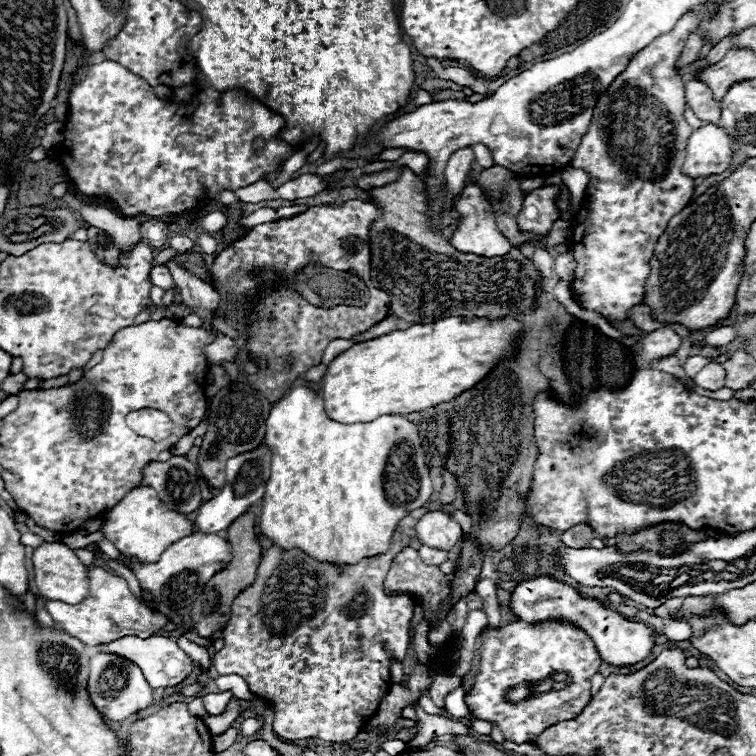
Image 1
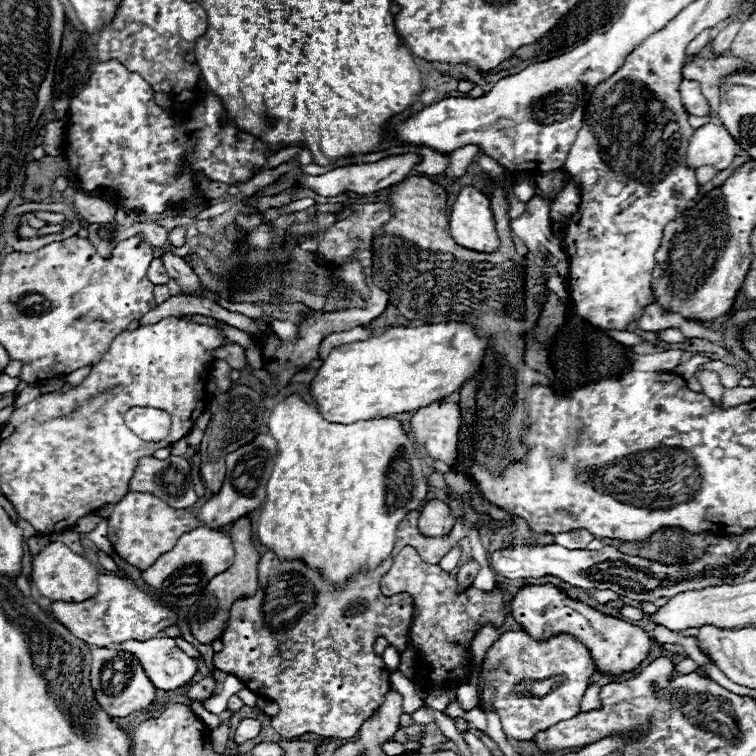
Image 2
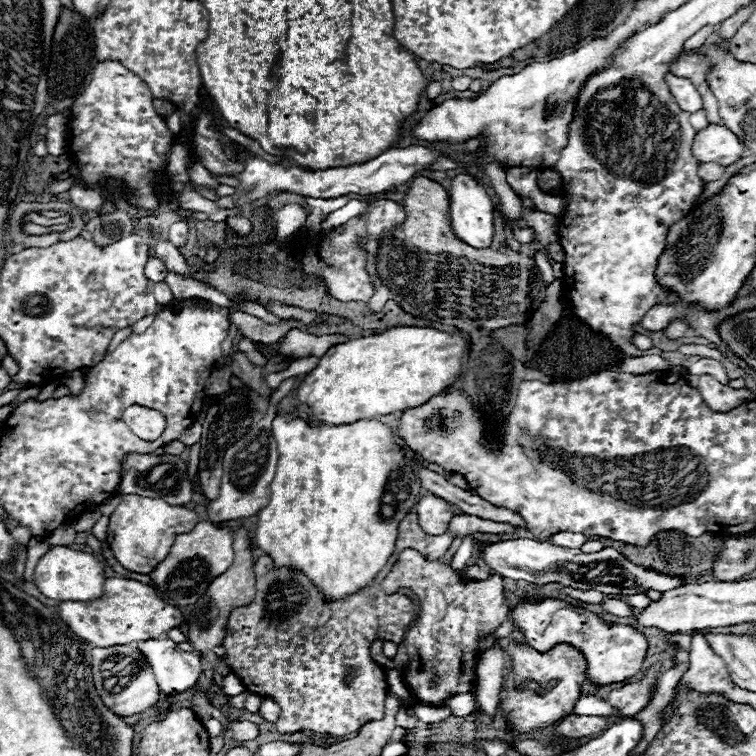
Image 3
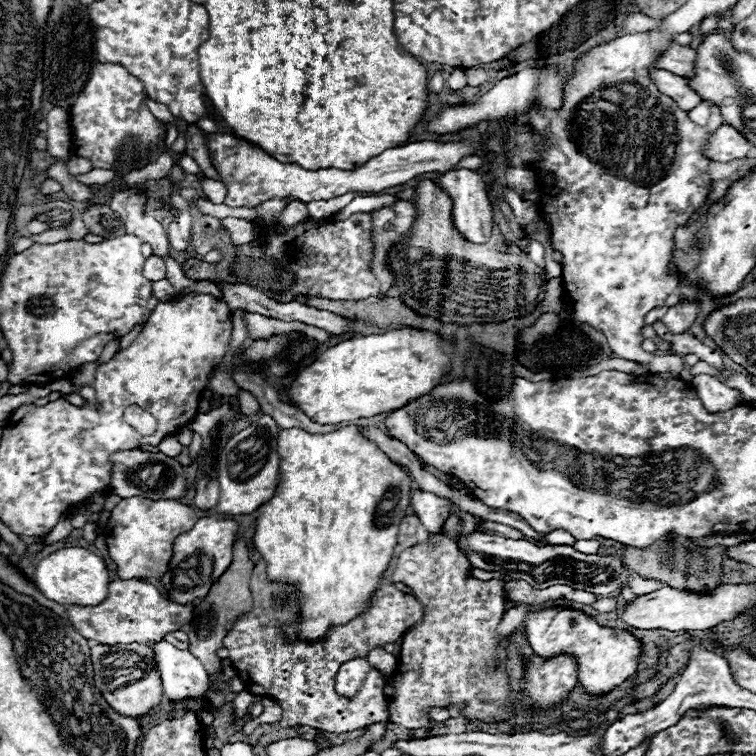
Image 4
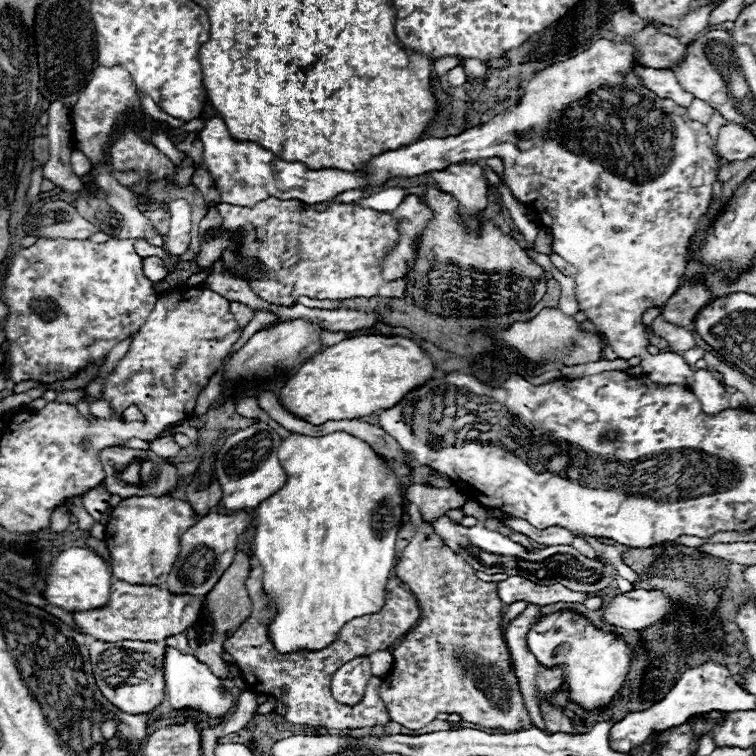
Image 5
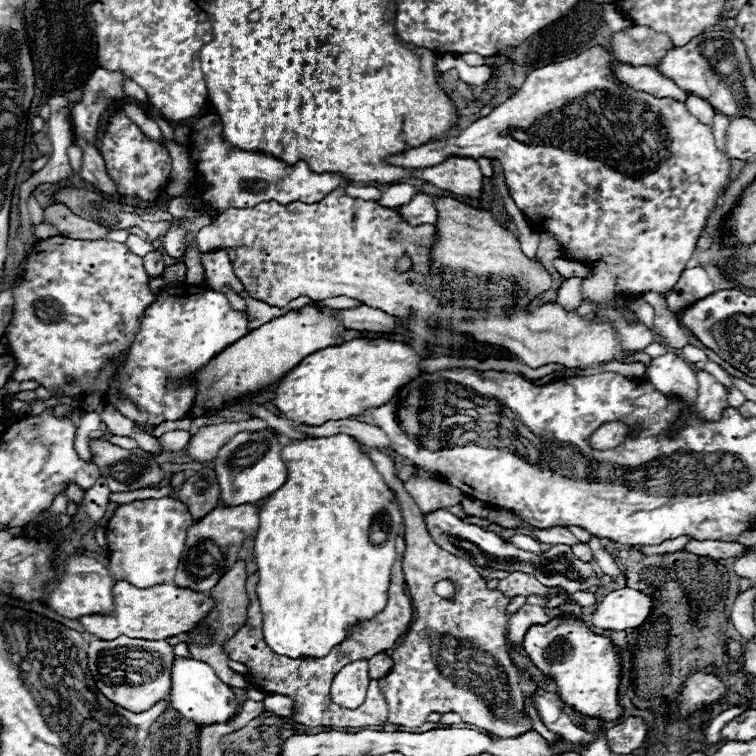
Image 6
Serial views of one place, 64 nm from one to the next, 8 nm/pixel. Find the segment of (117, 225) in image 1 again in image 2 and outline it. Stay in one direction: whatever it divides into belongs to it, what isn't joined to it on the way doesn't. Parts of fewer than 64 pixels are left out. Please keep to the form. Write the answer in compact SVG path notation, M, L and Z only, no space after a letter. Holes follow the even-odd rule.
M76 192L76 212L88 224L114 224L116 208L102 200L100 196L90 196L84 192Z

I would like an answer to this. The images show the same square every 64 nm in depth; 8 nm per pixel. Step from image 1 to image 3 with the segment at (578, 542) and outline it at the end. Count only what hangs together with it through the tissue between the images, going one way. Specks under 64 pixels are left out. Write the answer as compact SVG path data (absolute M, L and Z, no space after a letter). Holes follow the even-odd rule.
M558 532L552 536L554 544L562 544L564 548L580 548L584 542L588 542L590 538L584 534L574 534L574 532Z

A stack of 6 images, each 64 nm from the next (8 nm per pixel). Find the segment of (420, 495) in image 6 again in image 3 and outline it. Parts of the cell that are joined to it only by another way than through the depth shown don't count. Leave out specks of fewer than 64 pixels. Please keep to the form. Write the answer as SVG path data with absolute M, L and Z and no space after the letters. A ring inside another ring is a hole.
M426 494L418 500L416 514L420 518L420 528L426 534L438 536L448 530L448 524L454 518L454 506L438 496Z

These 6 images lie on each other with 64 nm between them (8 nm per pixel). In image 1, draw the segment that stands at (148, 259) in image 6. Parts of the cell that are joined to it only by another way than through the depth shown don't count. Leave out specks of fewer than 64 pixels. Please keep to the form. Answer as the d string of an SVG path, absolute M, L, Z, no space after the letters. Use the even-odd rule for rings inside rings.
M156 266L152 268L150 272L150 280L154 286L160 286L162 290L172 290L176 284L174 284L174 278L170 274L170 270L166 266Z

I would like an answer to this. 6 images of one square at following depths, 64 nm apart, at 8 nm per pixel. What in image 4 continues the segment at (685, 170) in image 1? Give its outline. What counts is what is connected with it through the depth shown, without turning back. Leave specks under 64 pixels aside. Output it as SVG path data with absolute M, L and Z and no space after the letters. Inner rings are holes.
M724 124L716 132L708 134L704 154L706 154L706 158L710 158L714 162L732 162L738 158L746 158L750 148L752 148L752 144L740 132L736 132L732 126Z

